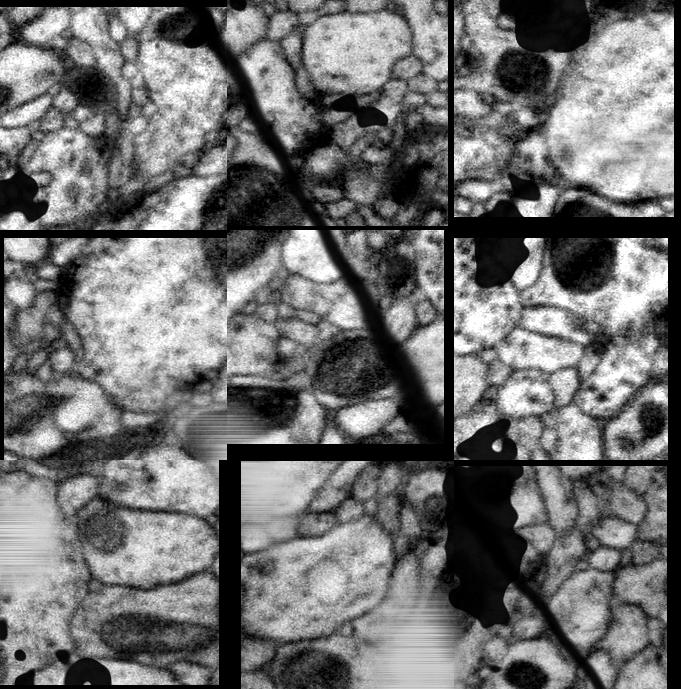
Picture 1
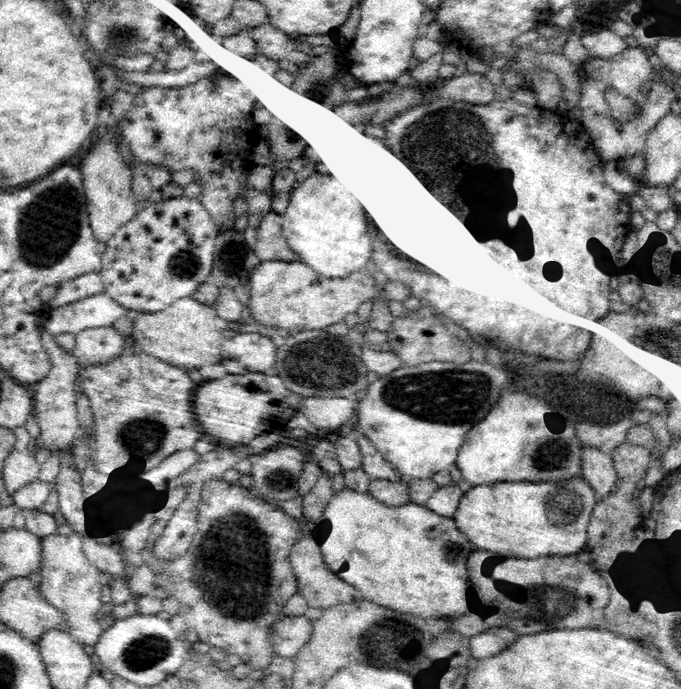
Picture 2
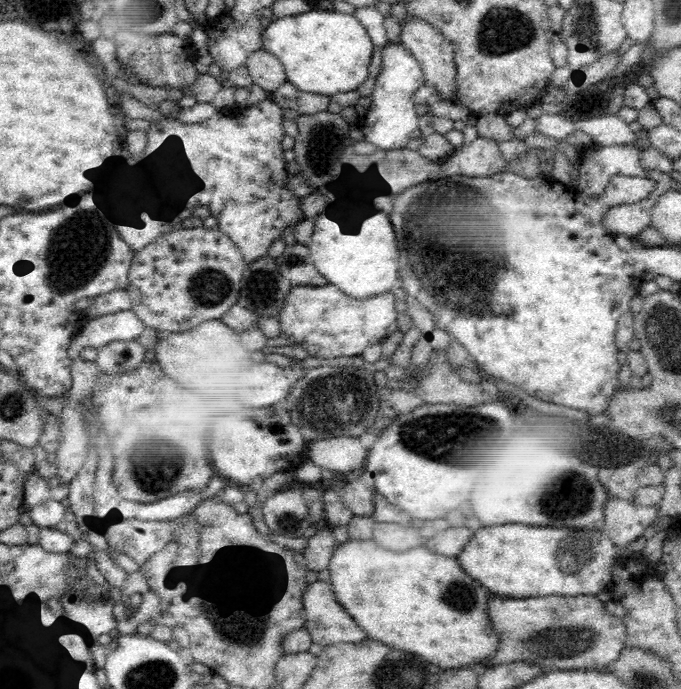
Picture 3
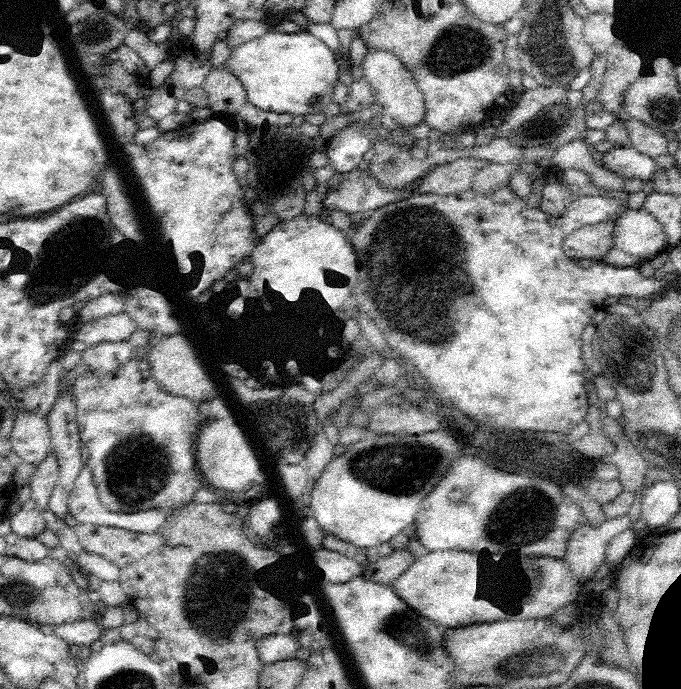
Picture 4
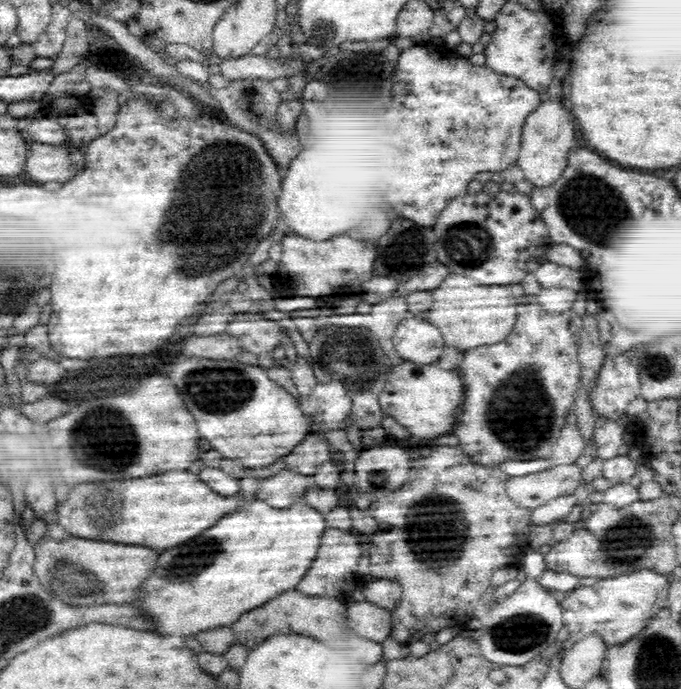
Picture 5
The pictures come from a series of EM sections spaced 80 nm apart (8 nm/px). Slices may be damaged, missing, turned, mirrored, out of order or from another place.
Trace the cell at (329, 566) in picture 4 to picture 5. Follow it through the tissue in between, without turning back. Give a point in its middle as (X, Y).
(284, 488)

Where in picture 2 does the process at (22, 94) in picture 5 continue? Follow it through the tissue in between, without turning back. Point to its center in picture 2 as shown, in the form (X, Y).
(679, 58)

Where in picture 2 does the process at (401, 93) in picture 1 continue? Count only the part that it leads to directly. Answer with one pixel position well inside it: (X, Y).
(270, 42)

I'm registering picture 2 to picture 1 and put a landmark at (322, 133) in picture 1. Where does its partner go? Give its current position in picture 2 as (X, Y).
(329, 67)

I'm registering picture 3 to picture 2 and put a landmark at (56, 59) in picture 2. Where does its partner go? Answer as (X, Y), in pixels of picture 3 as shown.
(73, 96)

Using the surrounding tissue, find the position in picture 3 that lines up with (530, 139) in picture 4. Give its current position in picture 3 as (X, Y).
(570, 119)

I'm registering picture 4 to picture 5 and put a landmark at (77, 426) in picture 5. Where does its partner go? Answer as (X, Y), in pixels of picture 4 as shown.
(557, 502)

